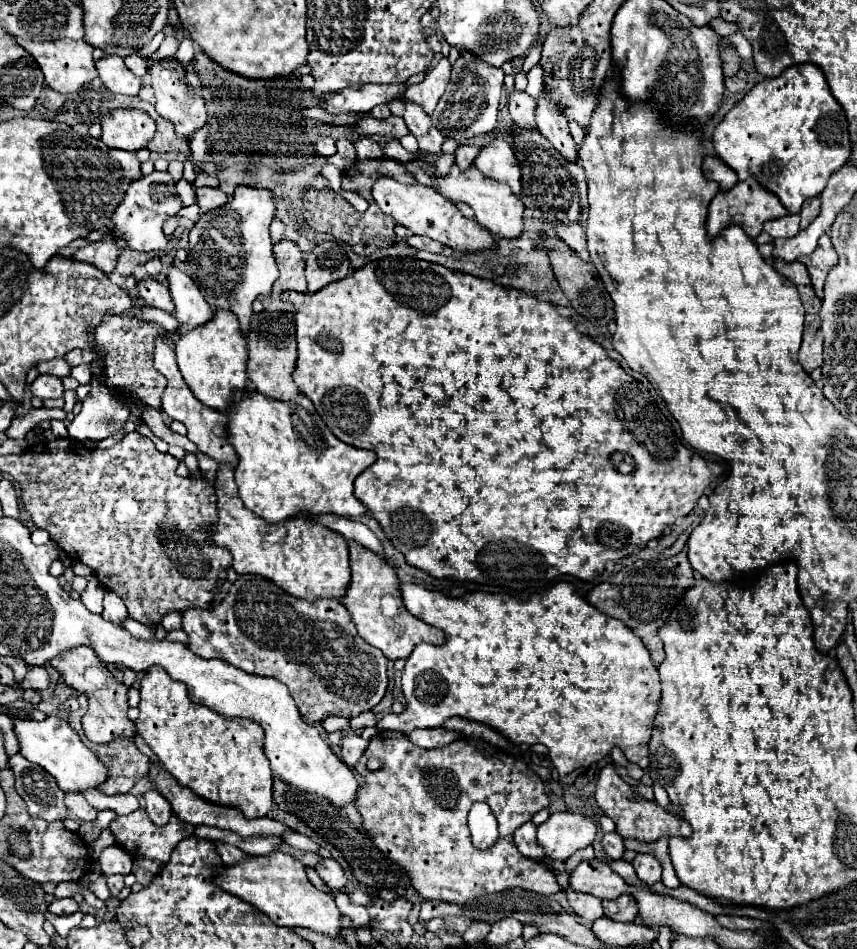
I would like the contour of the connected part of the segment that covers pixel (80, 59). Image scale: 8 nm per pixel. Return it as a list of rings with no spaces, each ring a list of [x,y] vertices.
[[[16,39],[20,47],[24,47],[38,63],[38,67],[44,73],[46,85],[58,93],[76,93],[82,85],[90,83],[98,73],[94,67],[92,59],[92,47],[84,41],[74,41],[74,39],[58,39],[58,41],[46,41],[46,43],[34,43],[26,39]]]

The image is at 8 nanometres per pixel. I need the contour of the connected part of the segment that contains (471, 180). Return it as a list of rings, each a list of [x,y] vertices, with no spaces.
[[[456,165],[452,167],[450,175],[446,177],[432,177],[438,191],[448,197],[450,201],[464,201],[474,209],[476,221],[490,229],[496,237],[508,237],[508,239],[518,239],[524,233],[524,203],[508,189],[504,183],[496,183],[484,175],[476,167],[470,167],[468,171],[460,171]]]

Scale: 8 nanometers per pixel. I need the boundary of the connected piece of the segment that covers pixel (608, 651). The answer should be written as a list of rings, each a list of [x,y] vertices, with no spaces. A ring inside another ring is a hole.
[[[566,582],[556,583],[552,589],[548,589],[544,593],[536,593],[528,599],[510,597],[510,594],[507,593],[494,595],[494,593],[470,592],[464,596],[459,598],[444,597],[438,591],[429,590],[422,585],[414,585],[414,583],[404,583],[402,585],[402,597],[404,597],[404,603],[406,603],[408,611],[414,617],[428,623],[428,625],[442,627],[442,631],[446,633],[446,643],[442,647],[418,645],[412,651],[412,655],[406,659],[406,667],[402,671],[402,693],[404,693],[404,699],[406,699],[404,711],[398,714],[386,714],[382,721],[378,721],[379,731],[390,730],[410,733],[412,729],[432,729],[432,727],[442,727],[444,721],[450,719],[450,717],[462,717],[462,719],[468,719],[468,721],[484,723],[484,725],[492,727],[496,733],[504,735],[512,745],[522,745],[522,743],[526,743],[526,745],[534,745],[534,743],[546,745],[548,747],[548,757],[558,771],[558,781],[564,783],[564,785],[572,785],[578,775],[582,775],[592,763],[610,755],[610,751],[614,747],[620,747],[624,757],[630,763],[636,763],[642,769],[646,769],[650,765],[648,739],[652,737],[654,717],[658,715],[658,701],[660,701],[658,669],[652,663],[652,659],[648,655],[648,649],[640,643],[640,639],[636,635],[632,635],[632,631],[628,631],[628,627],[624,627],[624,623],[604,615],[602,611],[596,611],[596,607],[592,607],[588,601],[582,599],[574,585]]]

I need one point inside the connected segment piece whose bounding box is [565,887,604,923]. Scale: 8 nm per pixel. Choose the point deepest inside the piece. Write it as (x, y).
(588, 907)

